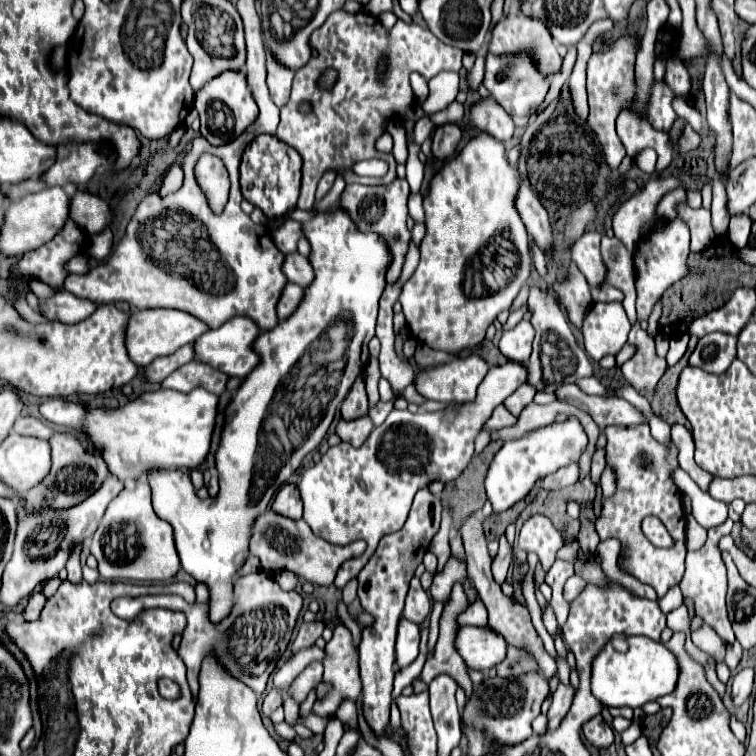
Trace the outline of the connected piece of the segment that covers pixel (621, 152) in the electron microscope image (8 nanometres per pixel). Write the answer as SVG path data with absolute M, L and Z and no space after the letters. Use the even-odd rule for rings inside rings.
M620 36L616 42L612 42L610 46L606 46L606 50L596 50L592 52L590 60L588 60L588 104L590 104L590 116L588 116L588 126L592 128L592 132L596 134L596 140L602 146L602 154L604 154L604 162L610 170L616 170L620 166L620 162L626 156L626 148L620 142L614 122L616 116L628 108L628 104L634 98L634 60L636 60L636 52L638 52L638 44L640 40L636 36ZM614 88L618 88L618 96L612 92Z

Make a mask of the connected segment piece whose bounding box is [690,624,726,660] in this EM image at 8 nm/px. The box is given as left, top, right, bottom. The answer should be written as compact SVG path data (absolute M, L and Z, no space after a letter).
M704 624L700 630L692 632L690 636L692 636L692 642L694 642L700 650L704 650L706 654L710 654L710 656L716 658L716 660L724 660L726 642L724 642L712 628L708 628L708 626Z

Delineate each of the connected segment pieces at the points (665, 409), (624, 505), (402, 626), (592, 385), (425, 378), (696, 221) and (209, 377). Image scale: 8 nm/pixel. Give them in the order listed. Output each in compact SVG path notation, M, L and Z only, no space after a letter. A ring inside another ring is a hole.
M691 335L689 337L688 348L681 360L673 367L668 367L664 375L660 378L656 386L656 394L652 398L652 412L662 418L664 422L672 424L684 424L690 430L690 422L682 414L678 402L676 402L676 382L682 368L688 364L692 350L695 349L699 338Z
M648 424L638 426L606 426L602 430L606 436L606 464L616 474L616 492L604 500L602 516L596 520L596 532L600 538L616 538L620 540L618 566L638 578L644 584L650 584L658 598L662 598L668 588L676 586L684 574L684 530L686 518L682 508L680 490L674 486L672 470L678 468L676 462L676 446L666 448L650 436ZM644 516L656 516L668 528L672 538L676 540L674 548L656 548L648 542L648 538L640 530L640 522Z
M402 618L398 624L398 638L396 638L396 664L398 668L410 666L418 656L420 644L420 630L414 622Z
M596 376L579 379L575 384L588 395L604 396L608 393L608 388L603 386Z
M470 354L466 358L454 358L450 364L418 370L414 388L428 400L472 402L486 372L488 364L480 356Z
M686 204L678 206L678 218L684 220L690 228L690 250L699 252L706 249L714 238L714 230L712 230L712 222L710 222L710 210L706 208L690 208Z
M192 360L178 370L174 370L168 378L162 380L162 388L178 390L178 392L190 392L194 388L206 388L208 392L220 396L226 388L228 376L220 370L210 368L208 364L202 364L198 360Z

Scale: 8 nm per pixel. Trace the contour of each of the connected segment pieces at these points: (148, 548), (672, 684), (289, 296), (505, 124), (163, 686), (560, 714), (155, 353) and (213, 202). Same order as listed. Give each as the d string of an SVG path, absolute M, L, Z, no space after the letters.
M140 478L140 482L136 482L132 488L124 488L108 504L104 518L92 536L90 552L98 560L102 580L162 582L178 574L180 558L172 538L172 526L156 516L146 478Z
M626 636L626 642L630 644L626 654L620 654L612 648L612 644L606 644L600 650L600 654L596 654L596 658L592 660L590 678L592 694L604 706L628 706L628 708L640 708L650 700L670 694L676 688L678 680L678 662L674 654L660 642L654 642L646 636Z
M288 282L288 284L284 286L284 290L282 290L282 294L280 294L280 302L276 304L278 320L288 318L288 316L298 308L302 296L304 296L304 288L300 288L300 286Z
M492 98L482 100L470 110L470 122L494 138L512 138L514 122Z
M160 679L158 682L158 690L162 697L166 699L176 699L180 694L179 686L170 679Z
M560 684L558 690L552 696L552 706L550 706L548 714L546 714L548 716L548 728L546 728L548 732L554 730L562 722L562 718L568 714L572 698L574 698L574 688Z
M166 308L138 310L128 318L128 326L126 326L128 358L132 358L132 362L136 362L136 366L140 366L140 368L148 366L154 358L172 354L178 348L194 342L206 330L208 330L208 326L204 322L200 322L198 318L194 318L186 312L180 312L180 310L166 310Z
M202 154L194 166L194 176L208 200L208 206L216 214L220 214L228 202L228 190L230 190L230 178L226 166L220 162L220 158L212 154Z

